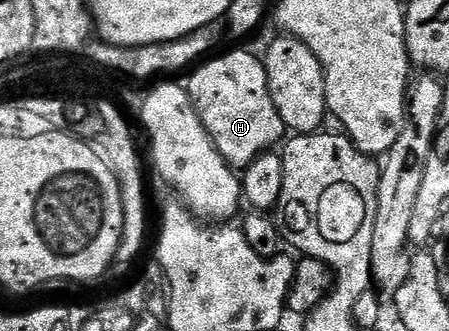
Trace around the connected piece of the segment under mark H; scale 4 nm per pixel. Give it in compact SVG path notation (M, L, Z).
M234 50L231 54L213 58L203 61L189 75L190 99L222 159L232 168L245 168L261 154L277 147L283 141L282 134L287 133L287 128L272 104L266 63L259 55L257 58L246 50Z

